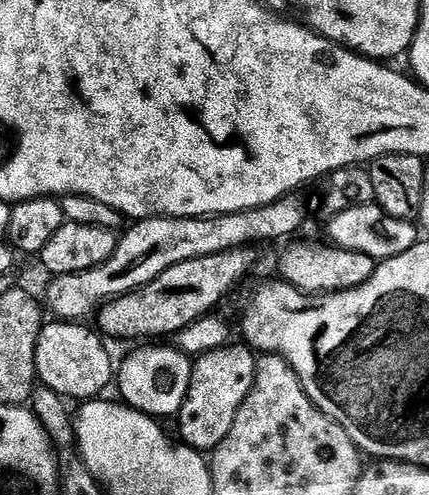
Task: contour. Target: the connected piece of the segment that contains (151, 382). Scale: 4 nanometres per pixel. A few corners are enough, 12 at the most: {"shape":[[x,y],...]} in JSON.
{"shape":[[143,348],[120,361],[120,399],[154,418],[176,417],[193,360]]}

